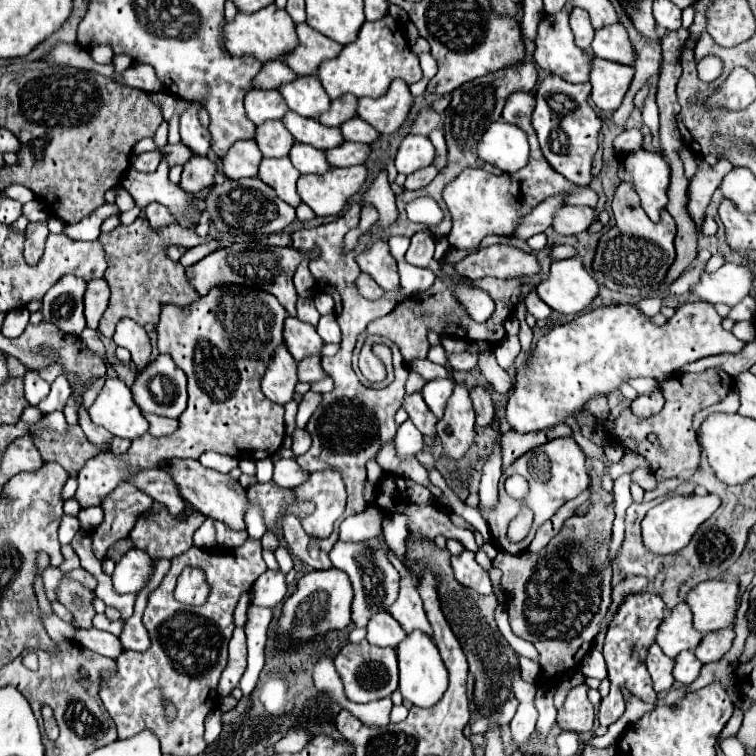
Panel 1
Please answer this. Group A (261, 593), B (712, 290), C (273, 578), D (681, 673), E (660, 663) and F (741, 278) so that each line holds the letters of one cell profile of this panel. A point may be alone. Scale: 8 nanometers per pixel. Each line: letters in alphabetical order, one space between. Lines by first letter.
A C
B F
D
E

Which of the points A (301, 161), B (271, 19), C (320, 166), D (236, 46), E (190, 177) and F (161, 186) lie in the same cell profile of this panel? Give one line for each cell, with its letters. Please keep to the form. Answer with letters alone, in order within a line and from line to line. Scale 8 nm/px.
A C
B D
E
F

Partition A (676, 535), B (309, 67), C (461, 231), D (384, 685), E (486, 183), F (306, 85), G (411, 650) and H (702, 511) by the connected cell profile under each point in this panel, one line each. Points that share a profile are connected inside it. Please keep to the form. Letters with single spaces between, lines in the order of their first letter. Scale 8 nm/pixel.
A H
B
C E
D
F
G

